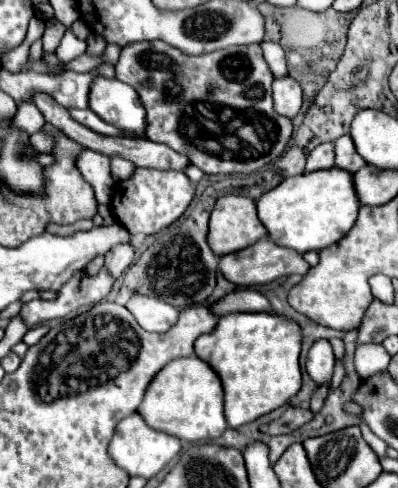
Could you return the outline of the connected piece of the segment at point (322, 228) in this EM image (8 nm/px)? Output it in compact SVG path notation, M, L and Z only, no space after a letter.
M330 168L330 170L318 170L310 174L300 174L282 180L276 188L266 192L258 202L258 218L266 226L270 238L286 248L294 248L298 254L310 252L310 250L322 250L330 244L336 244L342 240L344 234L356 224L356 216L360 210L360 200L356 196L356 188L352 184L352 172L344 172L342 168Z

